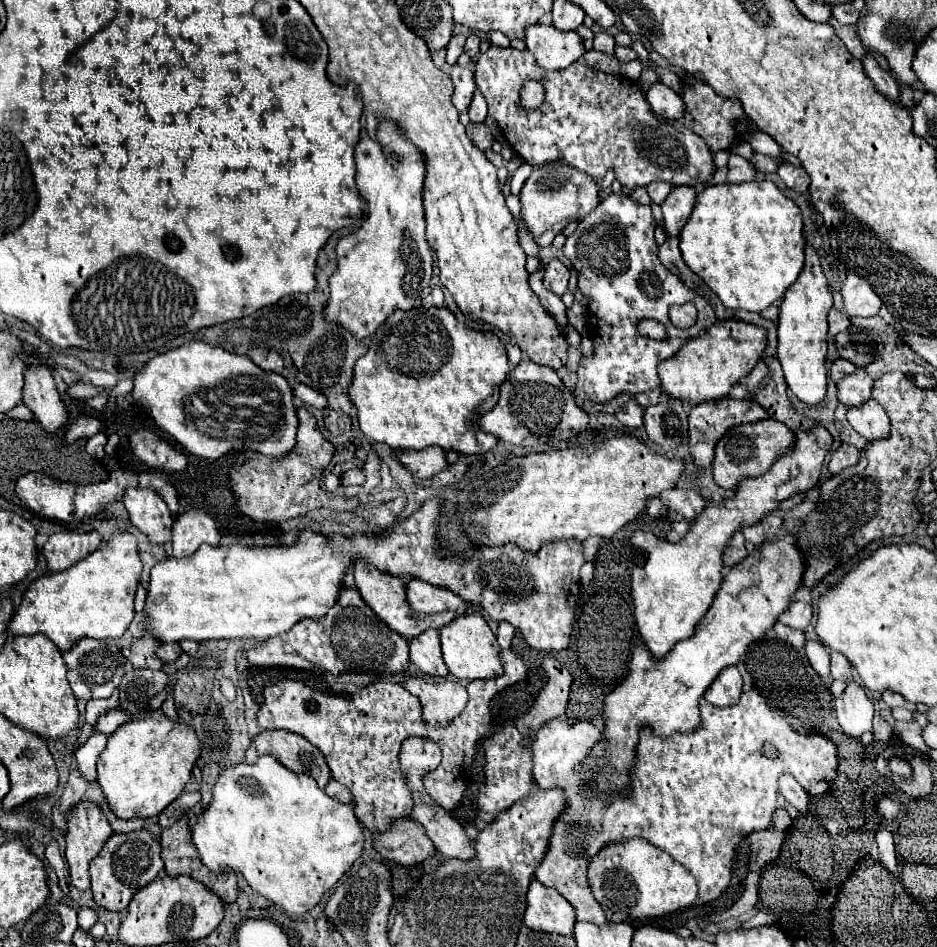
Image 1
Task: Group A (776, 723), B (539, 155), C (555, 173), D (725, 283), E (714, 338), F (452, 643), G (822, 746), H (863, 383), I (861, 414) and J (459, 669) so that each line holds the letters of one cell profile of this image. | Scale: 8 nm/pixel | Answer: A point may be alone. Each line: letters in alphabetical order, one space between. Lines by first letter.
A G
B
C
D
E
F J
H
I

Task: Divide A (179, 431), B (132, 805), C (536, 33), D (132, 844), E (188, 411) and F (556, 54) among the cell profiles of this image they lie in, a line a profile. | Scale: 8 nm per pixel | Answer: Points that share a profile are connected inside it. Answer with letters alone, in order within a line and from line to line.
A E
B
C F
D

